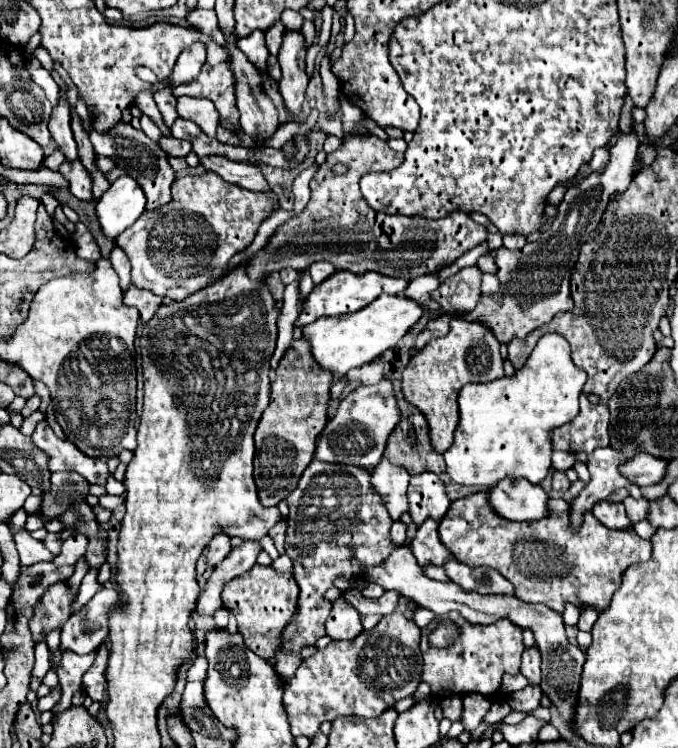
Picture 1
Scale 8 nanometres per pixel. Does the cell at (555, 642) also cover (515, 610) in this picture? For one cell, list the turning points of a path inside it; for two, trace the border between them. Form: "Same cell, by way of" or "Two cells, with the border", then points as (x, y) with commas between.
Same cell, by way of (538, 619)

